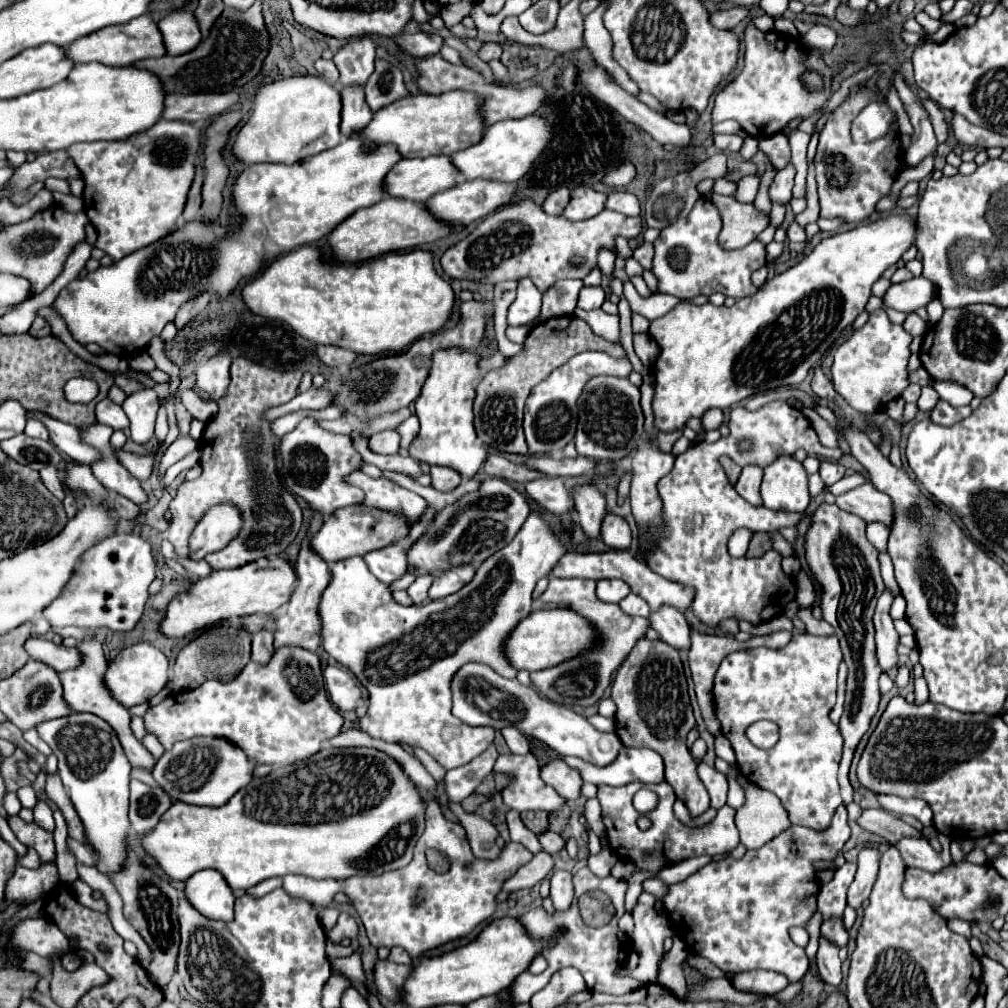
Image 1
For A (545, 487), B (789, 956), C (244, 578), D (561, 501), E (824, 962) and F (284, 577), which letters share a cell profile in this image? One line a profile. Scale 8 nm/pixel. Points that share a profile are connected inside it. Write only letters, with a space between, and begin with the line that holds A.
A D
B
C F
E

